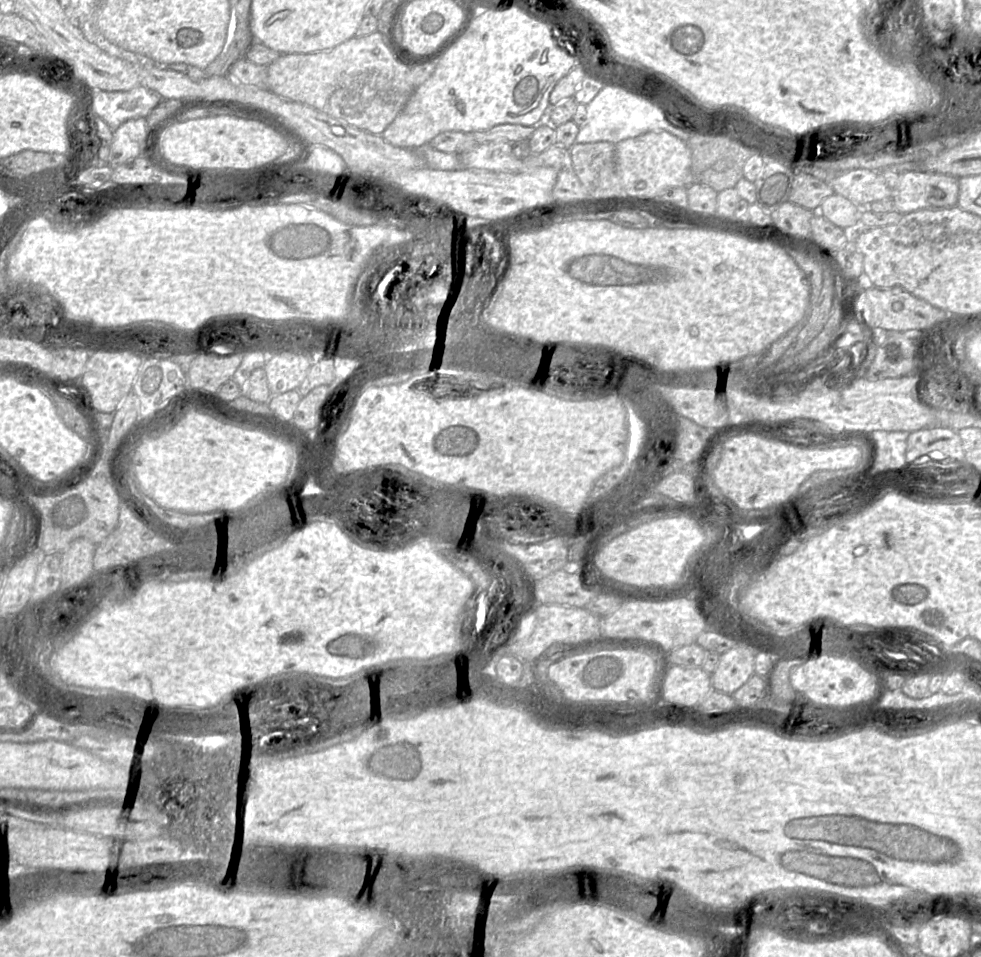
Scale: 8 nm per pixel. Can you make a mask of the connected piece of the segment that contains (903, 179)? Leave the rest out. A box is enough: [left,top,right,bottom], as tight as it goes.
[879,169,959,215]

